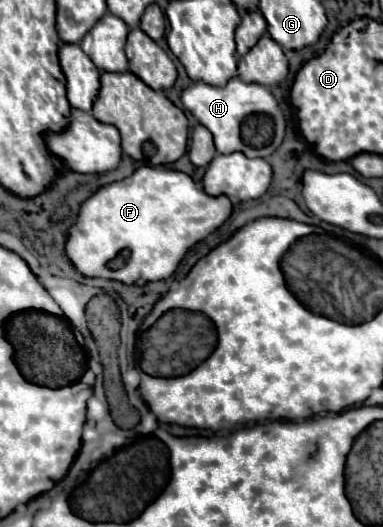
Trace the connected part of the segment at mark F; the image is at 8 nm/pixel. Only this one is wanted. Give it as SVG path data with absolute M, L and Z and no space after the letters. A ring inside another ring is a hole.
M140 166L138 170L132 172L132 176L98 188L96 194L92 194L80 204L78 218L68 228L64 252L68 260L74 264L74 268L88 278L106 278L106 280L118 280L124 284L142 286L146 282L170 278L176 272L184 254L196 242L204 240L210 232L214 232L230 216L230 212L232 212L232 204L226 196L212 198L204 194L204 190L198 188L188 174L170 168ZM122 250L130 252L126 264L120 270L106 268L106 262L112 260Z

